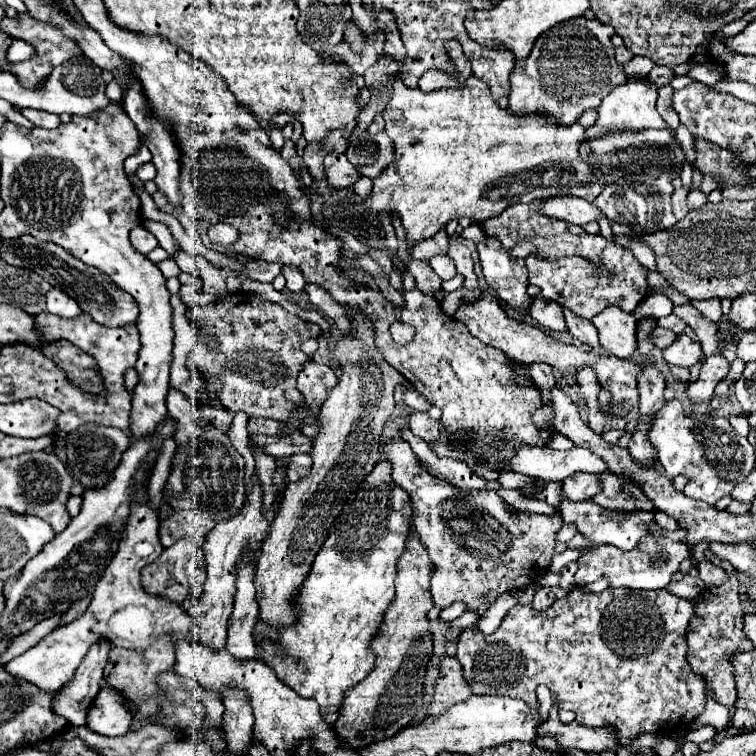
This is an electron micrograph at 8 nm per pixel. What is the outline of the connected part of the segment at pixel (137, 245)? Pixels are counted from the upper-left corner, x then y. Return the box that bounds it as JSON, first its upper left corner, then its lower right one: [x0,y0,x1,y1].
[130,228,158,254]

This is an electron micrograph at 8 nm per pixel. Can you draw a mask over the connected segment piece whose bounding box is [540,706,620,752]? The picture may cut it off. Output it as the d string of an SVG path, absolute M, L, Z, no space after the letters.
M552 706L548 722L540 726L540 736L552 736L562 748L580 748L584 752L602 752L620 744L612 726L596 730L580 724L562 724L558 720L558 706Z

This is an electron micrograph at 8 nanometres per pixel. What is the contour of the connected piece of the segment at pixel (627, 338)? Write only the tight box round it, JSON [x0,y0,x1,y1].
[592,306,636,358]

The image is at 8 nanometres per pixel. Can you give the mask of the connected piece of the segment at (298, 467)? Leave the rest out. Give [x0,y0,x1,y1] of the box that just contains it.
[288,454,310,482]

